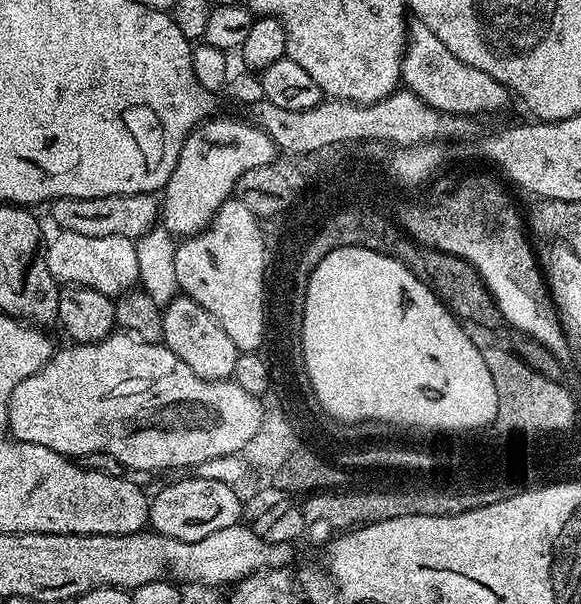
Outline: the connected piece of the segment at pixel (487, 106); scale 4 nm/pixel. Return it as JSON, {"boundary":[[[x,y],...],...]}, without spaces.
{"boundary":[[[419,21],[408,24],[400,78],[403,86],[413,91],[425,105],[448,115],[496,115],[510,100],[508,88],[494,81],[488,73],[458,61],[458,57],[454,57],[454,53],[450,53],[450,49],[446,49],[446,45],[442,45],[442,41],[438,41],[438,37],[434,37],[434,33]]]}

